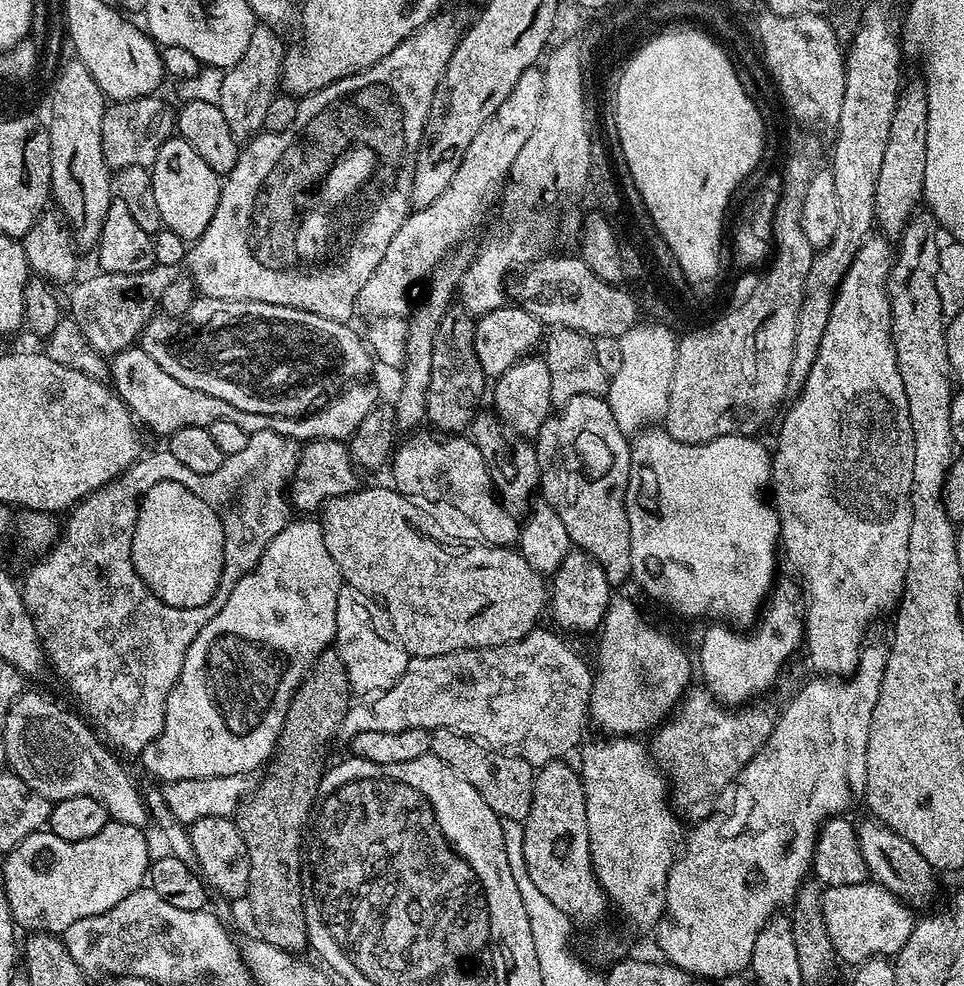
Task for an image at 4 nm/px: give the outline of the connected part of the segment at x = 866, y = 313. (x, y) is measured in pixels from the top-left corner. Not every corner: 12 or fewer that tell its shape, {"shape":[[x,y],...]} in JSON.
{"shape":[[872,234],[780,424],[813,673],[895,609],[914,430]]}

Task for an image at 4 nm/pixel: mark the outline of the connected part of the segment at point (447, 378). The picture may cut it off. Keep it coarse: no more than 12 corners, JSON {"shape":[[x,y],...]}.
{"shape":[[449,306],[434,334],[427,423],[467,433],[486,392],[476,320]]}

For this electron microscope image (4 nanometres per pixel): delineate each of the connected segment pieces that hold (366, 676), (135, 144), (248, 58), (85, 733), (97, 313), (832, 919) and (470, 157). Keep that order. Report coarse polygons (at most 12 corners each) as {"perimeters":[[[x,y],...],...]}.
{"perimeters":[[[341,587],[334,647],[356,694],[390,690],[410,659]],[[153,94],[105,107],[109,169],[151,169],[177,109]],[[257,23],[222,78],[219,105],[244,142],[281,87],[286,43]],[[26,690],[7,767],[55,802],[89,796],[144,828],[137,781],[83,715]],[[171,264],[97,271],[80,296],[88,344],[111,358],[157,315]],[[875,882],[825,887],[826,934],[849,966],[893,957],[916,921]],[[526,69],[430,206],[409,211],[362,308],[409,311],[471,234],[538,126],[544,74]]]}

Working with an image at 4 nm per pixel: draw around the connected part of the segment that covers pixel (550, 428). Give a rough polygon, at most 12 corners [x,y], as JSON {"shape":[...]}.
{"shape":[[604,396],[534,437],[540,494],[608,584],[631,577],[631,441]]}

